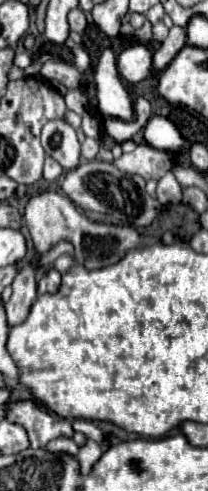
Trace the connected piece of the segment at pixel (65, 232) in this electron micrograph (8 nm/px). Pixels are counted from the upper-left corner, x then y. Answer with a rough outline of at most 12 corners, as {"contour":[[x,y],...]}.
{"contour":[[52,189],[28,197],[24,221],[38,253],[74,243],[100,269],[140,247],[136,229],[94,223]]}

